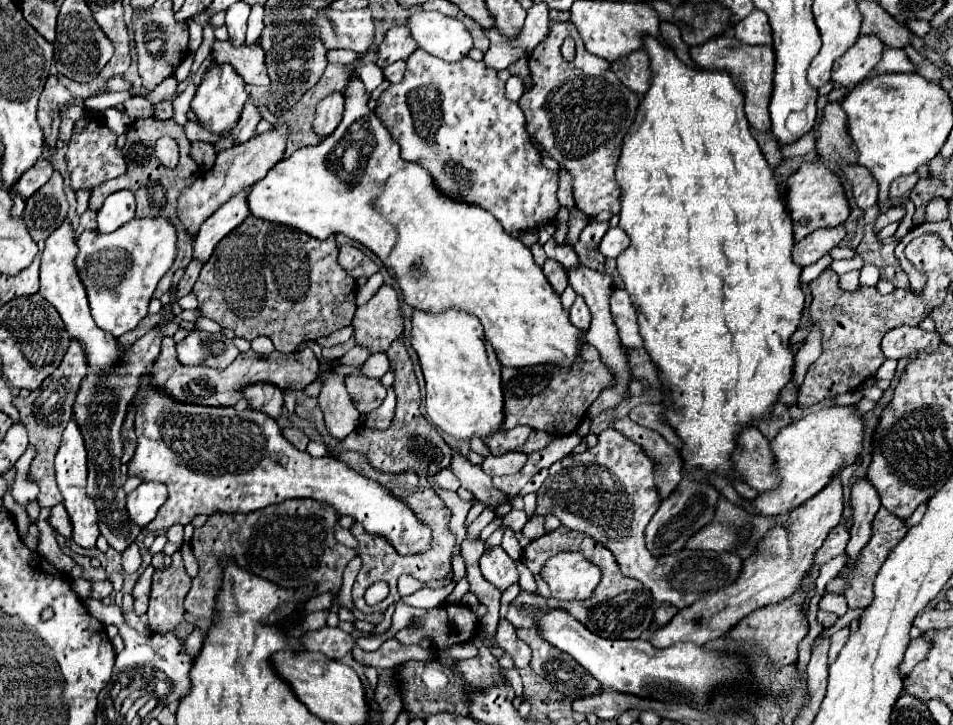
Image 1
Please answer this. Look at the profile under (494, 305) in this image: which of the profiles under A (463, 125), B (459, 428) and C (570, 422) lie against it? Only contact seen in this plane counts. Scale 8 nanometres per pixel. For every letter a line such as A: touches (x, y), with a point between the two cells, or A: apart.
A: touches (433, 179)
B: touches (476, 317)
C: touches (548, 362)

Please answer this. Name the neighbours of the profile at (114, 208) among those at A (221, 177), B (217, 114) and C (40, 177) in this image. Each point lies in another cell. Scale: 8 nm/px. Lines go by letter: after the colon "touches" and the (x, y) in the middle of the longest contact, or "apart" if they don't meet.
A: apart
B: apart
C: apart

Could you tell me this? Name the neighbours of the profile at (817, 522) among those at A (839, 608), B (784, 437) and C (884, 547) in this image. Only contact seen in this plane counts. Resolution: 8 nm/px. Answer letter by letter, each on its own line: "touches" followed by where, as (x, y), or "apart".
A: apart
B: touches (816, 494)
C: apart

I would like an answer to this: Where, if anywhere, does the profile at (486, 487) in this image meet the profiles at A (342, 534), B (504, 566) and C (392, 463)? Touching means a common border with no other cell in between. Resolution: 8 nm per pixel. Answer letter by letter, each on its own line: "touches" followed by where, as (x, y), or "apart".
A: apart
B: apart
C: touches (449, 457)

